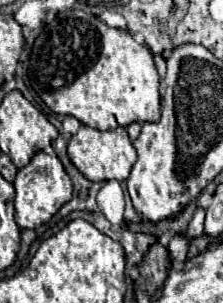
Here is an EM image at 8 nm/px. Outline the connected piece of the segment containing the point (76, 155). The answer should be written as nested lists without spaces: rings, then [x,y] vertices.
[[[80,125],[78,133],[68,143],[68,157],[72,165],[88,179],[88,181],[124,181],[130,175],[130,169],[136,161],[134,145],[128,139],[126,129],[112,129],[112,131],[98,131],[88,125]]]

